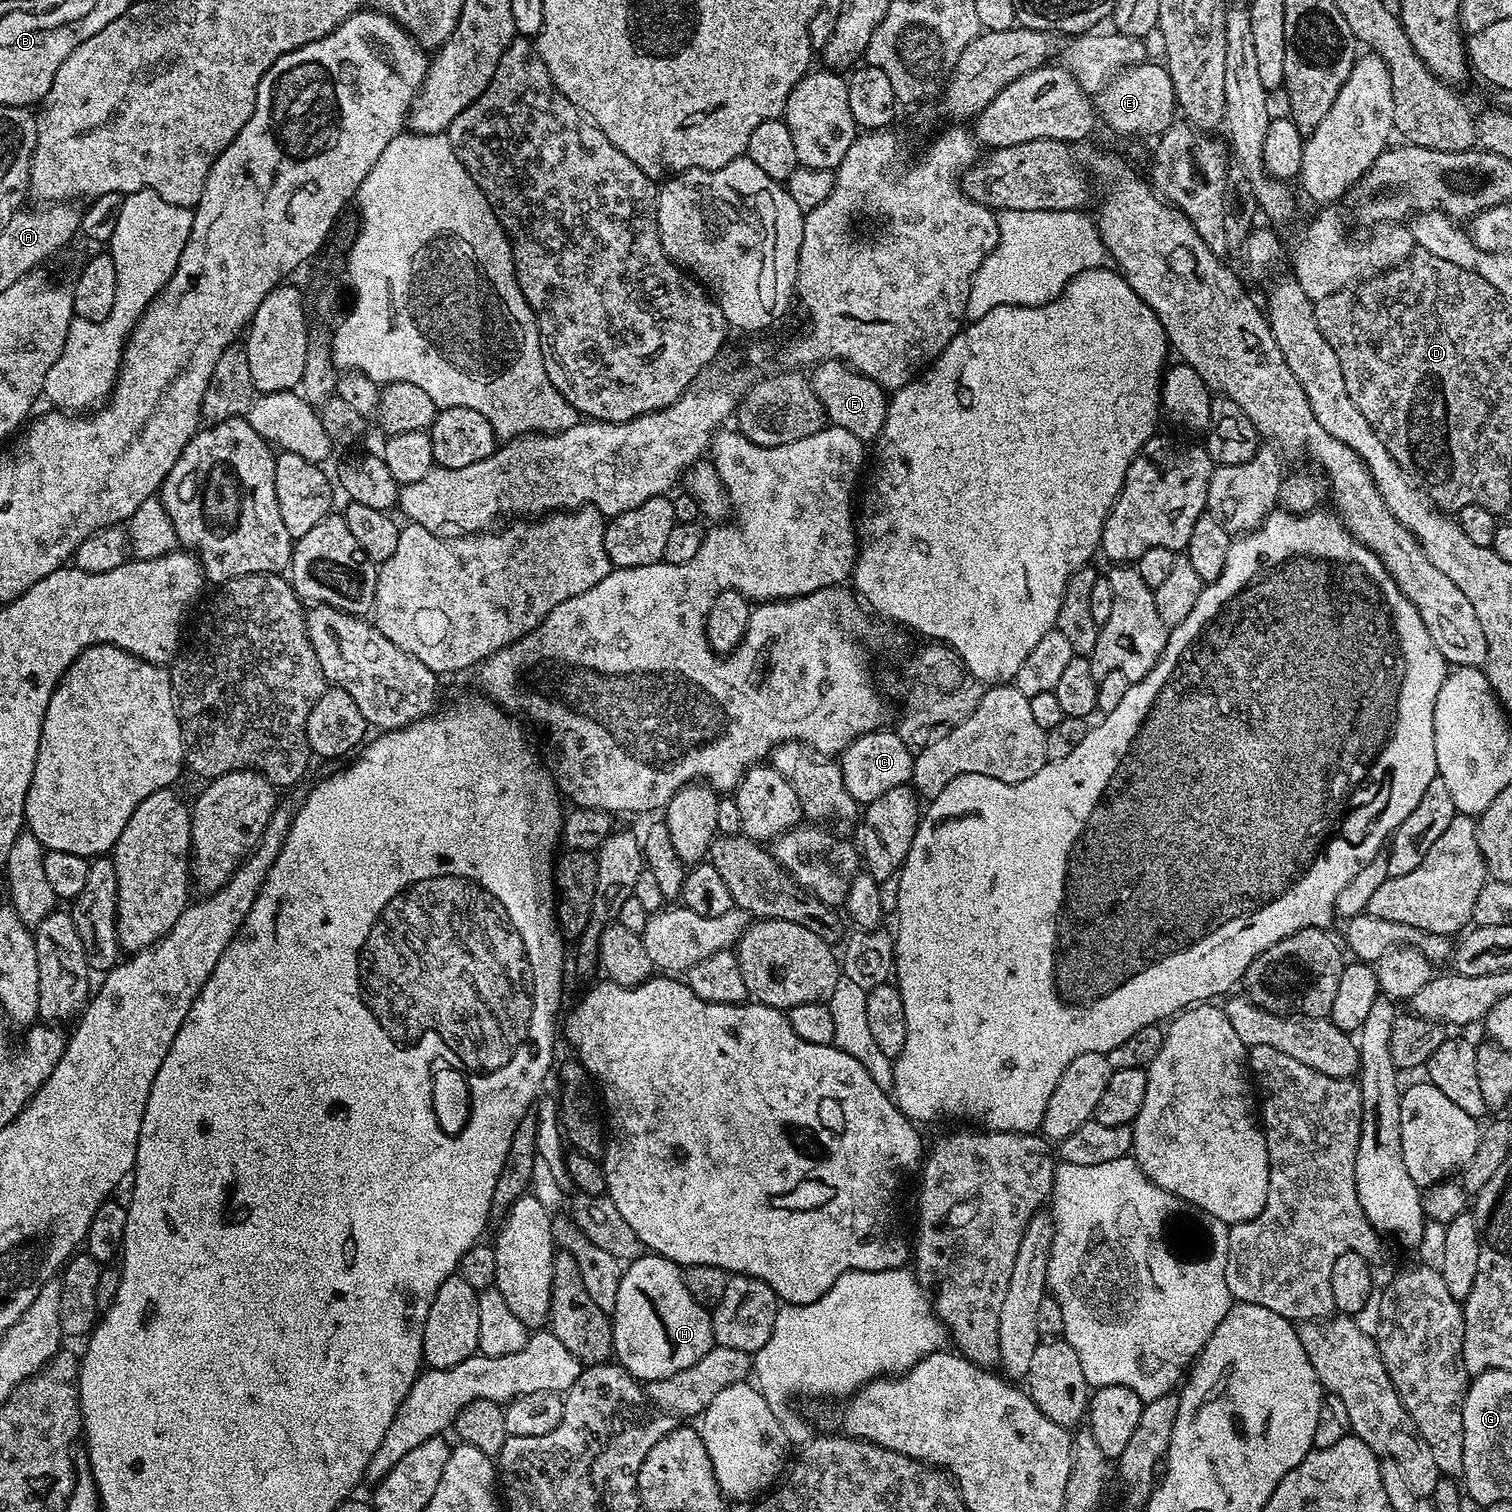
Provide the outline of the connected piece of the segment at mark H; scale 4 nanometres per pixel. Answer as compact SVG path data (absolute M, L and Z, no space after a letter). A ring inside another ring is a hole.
M645 1254L625 1267L624 1277L618 1286L618 1302L610 1313L610 1319L615 1359L641 1382L670 1378L670 1374L678 1374L678 1370L694 1366L694 1362L698 1362L698 1358L702 1358L702 1354L706 1354L714 1346L711 1311L690 1298L681 1265L667 1260L665 1256Z

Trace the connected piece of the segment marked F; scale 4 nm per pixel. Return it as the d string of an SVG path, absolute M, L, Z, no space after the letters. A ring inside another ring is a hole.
M831 358L821 359L812 370L813 372L810 372L812 389L818 402L824 404L827 423L842 430L850 430L850 434L854 434L854 438L859 440L875 441L880 435L888 413L889 397L885 389L851 371L847 364Z

